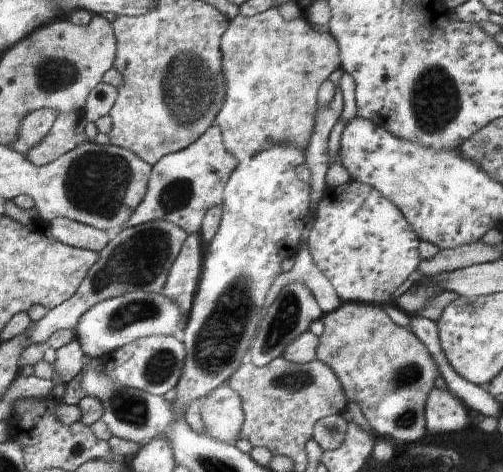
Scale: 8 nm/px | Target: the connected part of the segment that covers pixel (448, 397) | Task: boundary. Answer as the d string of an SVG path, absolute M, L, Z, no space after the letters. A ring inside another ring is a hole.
M435 388L428 397L426 430L428 434L459 432L467 426L469 412L461 399L448 390Z

